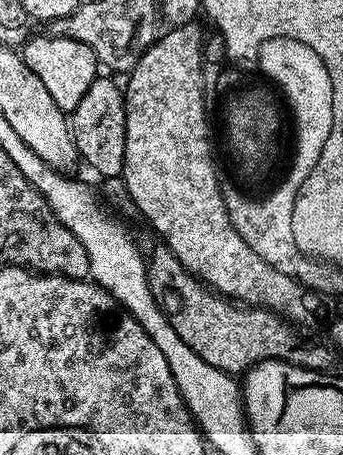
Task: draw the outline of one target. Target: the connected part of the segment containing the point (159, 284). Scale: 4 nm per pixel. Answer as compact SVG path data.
M158 246L153 253L148 253L145 269L151 294L171 330L175 330L181 341L191 346L203 362L230 374L244 374L264 360L287 360L290 364L300 364L302 368L322 367L321 356L315 349L297 345L297 336L293 333L296 331L288 320L265 308L246 306L217 295L192 276L170 248Z

